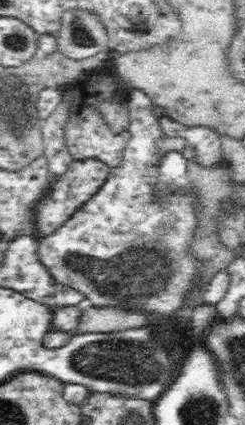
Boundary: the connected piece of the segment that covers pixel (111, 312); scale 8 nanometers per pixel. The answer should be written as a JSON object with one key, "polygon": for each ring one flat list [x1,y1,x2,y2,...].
{"polygon":[[91,306,82,311,75,333,117,334,143,328,144,325,145,317,142,317,141,314,125,312,125,310,114,307,102,307,99,309]]}

